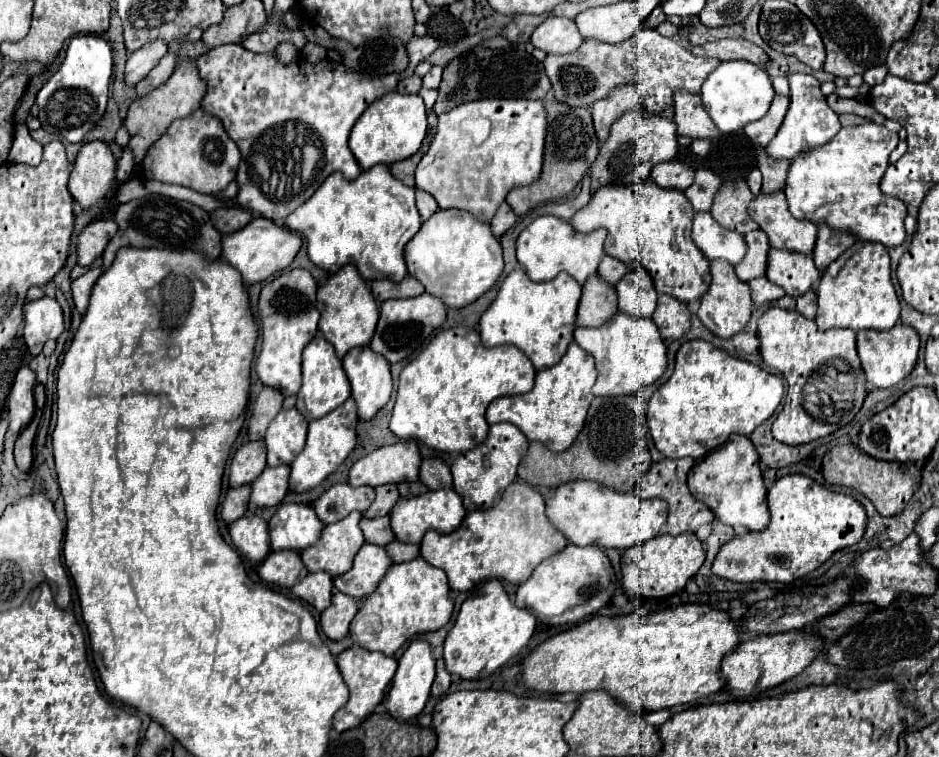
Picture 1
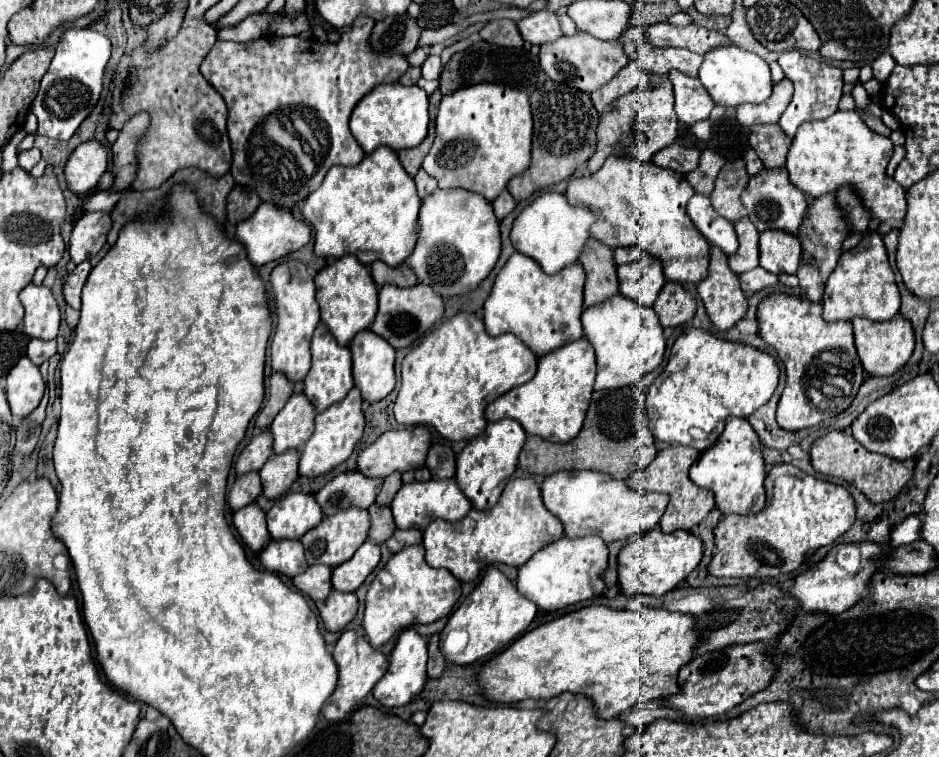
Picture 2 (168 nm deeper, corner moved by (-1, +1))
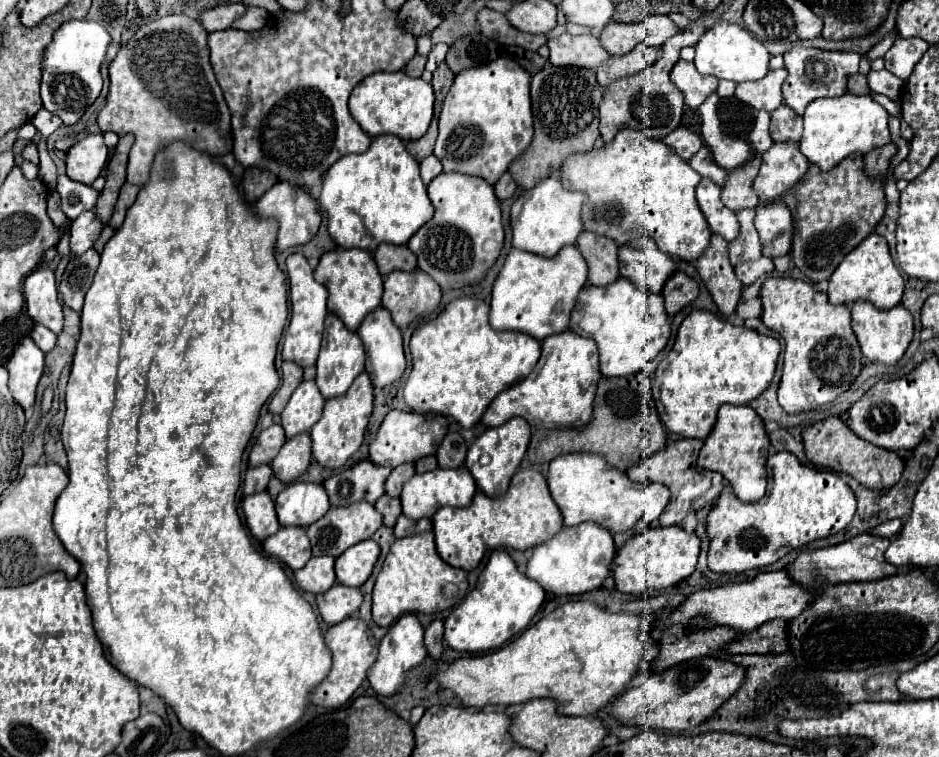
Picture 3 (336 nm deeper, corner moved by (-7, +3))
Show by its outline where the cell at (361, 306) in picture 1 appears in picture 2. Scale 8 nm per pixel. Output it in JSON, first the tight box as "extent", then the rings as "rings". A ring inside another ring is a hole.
{"extent":[316,254,378,346],"rings":[[[348,254],[344,258],[338,258],[334,264],[324,266],[316,274],[316,300],[320,304],[322,322],[332,330],[334,338],[346,346],[354,334],[366,330],[372,324],[372,318],[378,310],[378,288],[372,282],[368,268],[360,264],[356,256]]]}

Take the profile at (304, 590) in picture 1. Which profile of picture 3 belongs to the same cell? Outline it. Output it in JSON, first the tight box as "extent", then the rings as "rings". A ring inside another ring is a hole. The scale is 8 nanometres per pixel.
{"extent":[294,556,336,594],"rings":[[[314,556],[302,570],[294,572],[296,584],[312,594],[322,594],[326,588],[332,588],[336,582],[334,558],[332,556]]]}

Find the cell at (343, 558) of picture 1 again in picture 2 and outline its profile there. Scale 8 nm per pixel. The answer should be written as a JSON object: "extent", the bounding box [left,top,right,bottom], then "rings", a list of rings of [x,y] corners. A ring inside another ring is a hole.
{"extent":[300,508,370,568],"rings":[[[348,508],[348,510],[336,512],[334,516],[326,516],[318,526],[308,530],[300,538],[300,542],[304,544],[308,564],[326,564],[326,566],[334,568],[334,566],[338,566],[338,564],[342,564],[342,562],[346,562],[348,558],[354,556],[358,546],[366,540],[368,530],[370,530],[370,514],[368,514],[368,510]]]}

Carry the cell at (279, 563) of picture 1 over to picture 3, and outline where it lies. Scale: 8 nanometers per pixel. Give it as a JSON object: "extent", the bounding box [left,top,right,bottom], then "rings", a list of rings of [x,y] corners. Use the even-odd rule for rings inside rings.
{"extent":[264,528,312,570],"rings":[[[280,528],[274,536],[264,542],[264,552],[270,558],[276,558],[290,566],[292,570],[300,570],[312,558],[310,542],[302,528]]]}

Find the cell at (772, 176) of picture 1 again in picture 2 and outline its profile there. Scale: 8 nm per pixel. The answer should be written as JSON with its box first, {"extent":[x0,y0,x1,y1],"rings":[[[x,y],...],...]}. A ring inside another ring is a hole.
{"extent":[750,124,792,166],"rings":[[[760,124],[750,128],[750,146],[766,166],[784,166],[792,138],[784,134],[780,124]]]}

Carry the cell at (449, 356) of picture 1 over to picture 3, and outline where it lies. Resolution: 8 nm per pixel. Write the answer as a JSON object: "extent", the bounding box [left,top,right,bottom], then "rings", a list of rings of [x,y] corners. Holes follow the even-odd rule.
{"extent":[404,298,540,428],"rings":[[[458,298],[446,306],[438,318],[418,326],[410,340],[412,372],[404,386],[404,402],[410,412],[442,414],[454,418],[462,428],[472,428],[480,422],[488,404],[506,388],[522,382],[540,358],[540,342],[522,332],[496,332],[488,324],[488,306],[482,300]]]}

